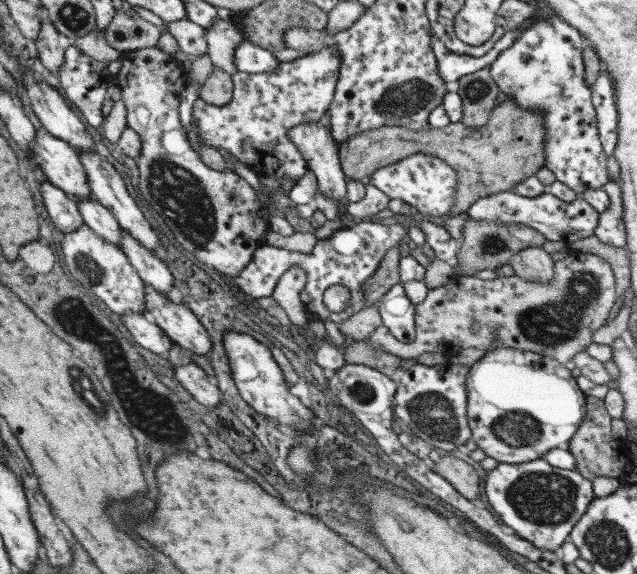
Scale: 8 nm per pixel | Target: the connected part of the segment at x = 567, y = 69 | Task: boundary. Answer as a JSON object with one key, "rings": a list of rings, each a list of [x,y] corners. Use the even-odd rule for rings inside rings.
{"rings":[[[560,17],[544,18],[527,25],[516,43],[489,66],[498,89],[515,104],[522,109],[543,112],[547,128],[545,167],[578,196],[589,188],[603,188],[609,181],[591,88],[584,83],[582,51],[588,46],[587,39]]]}

